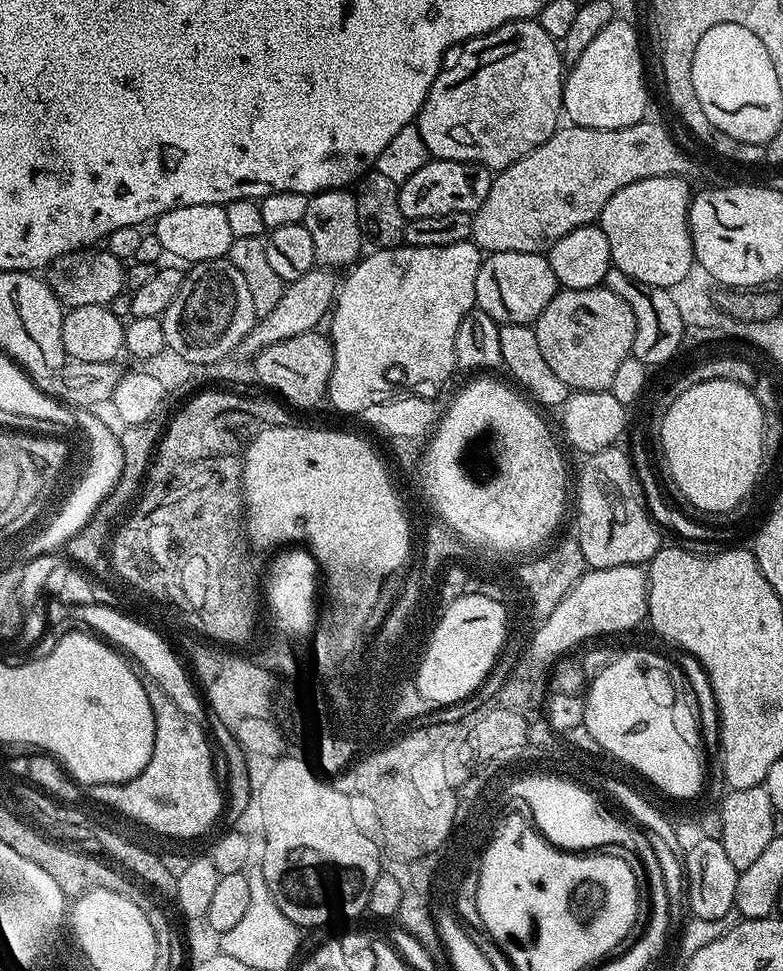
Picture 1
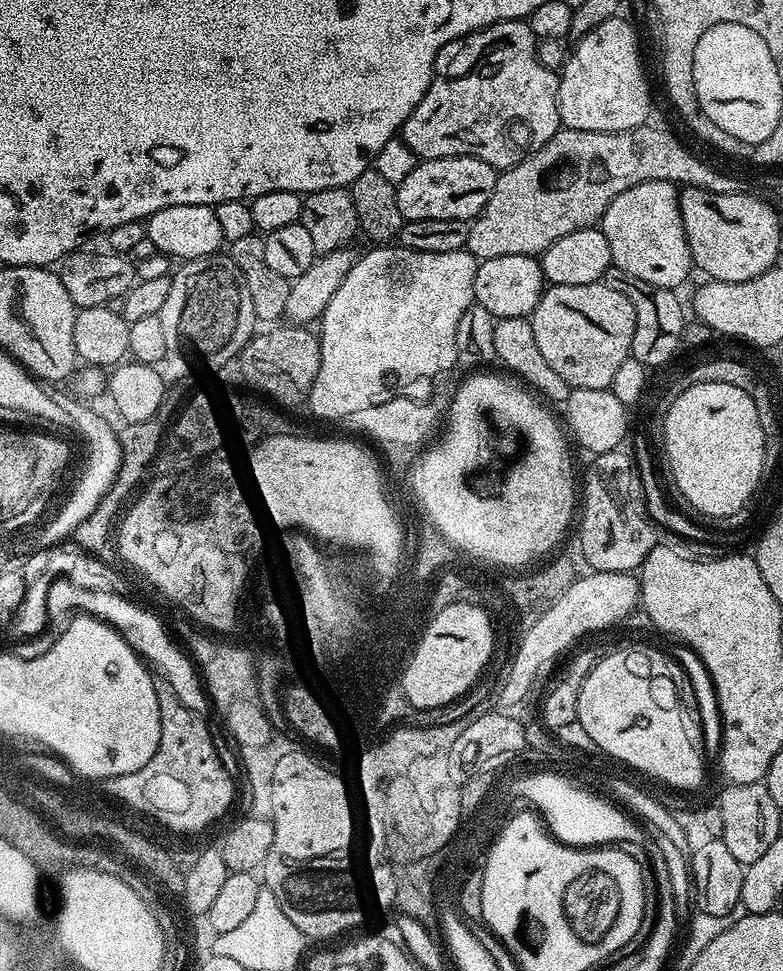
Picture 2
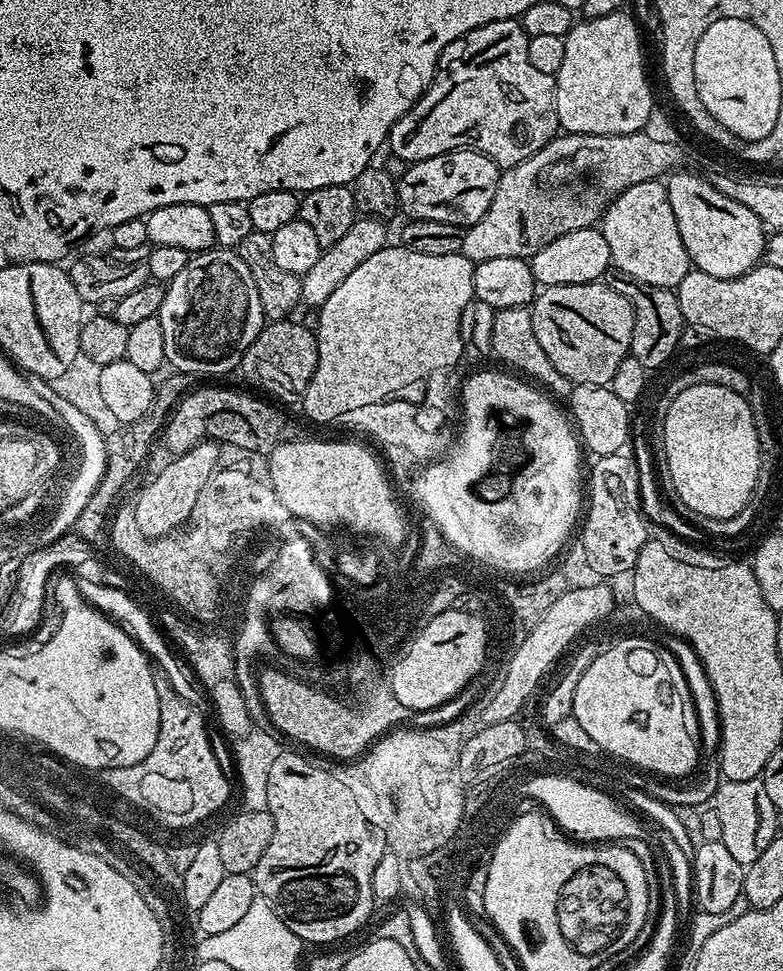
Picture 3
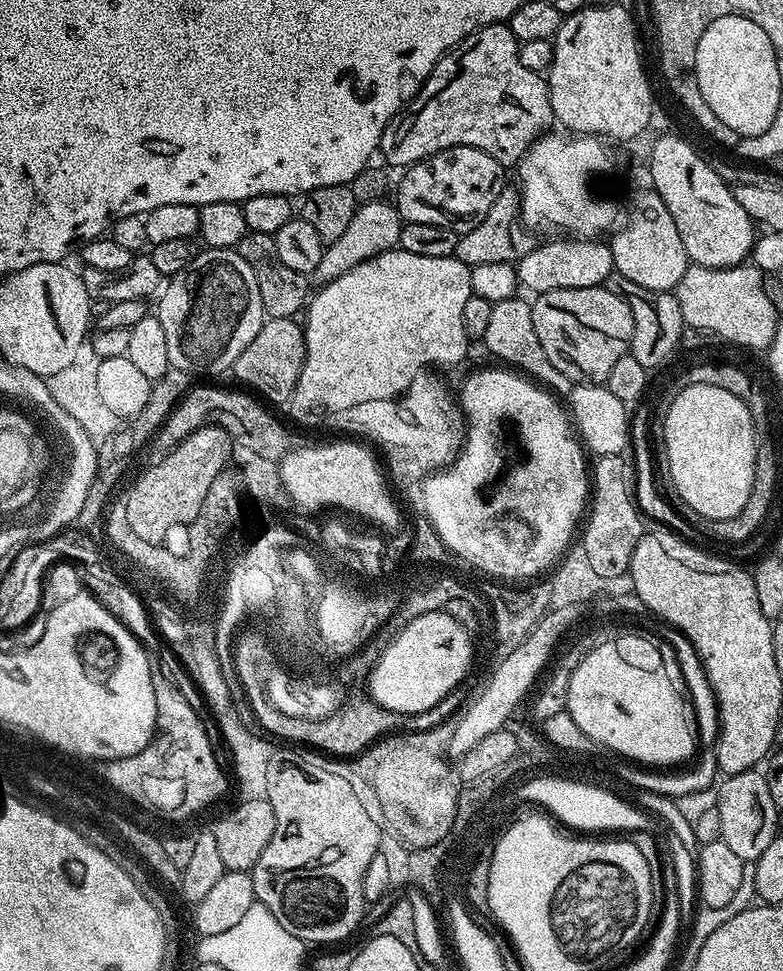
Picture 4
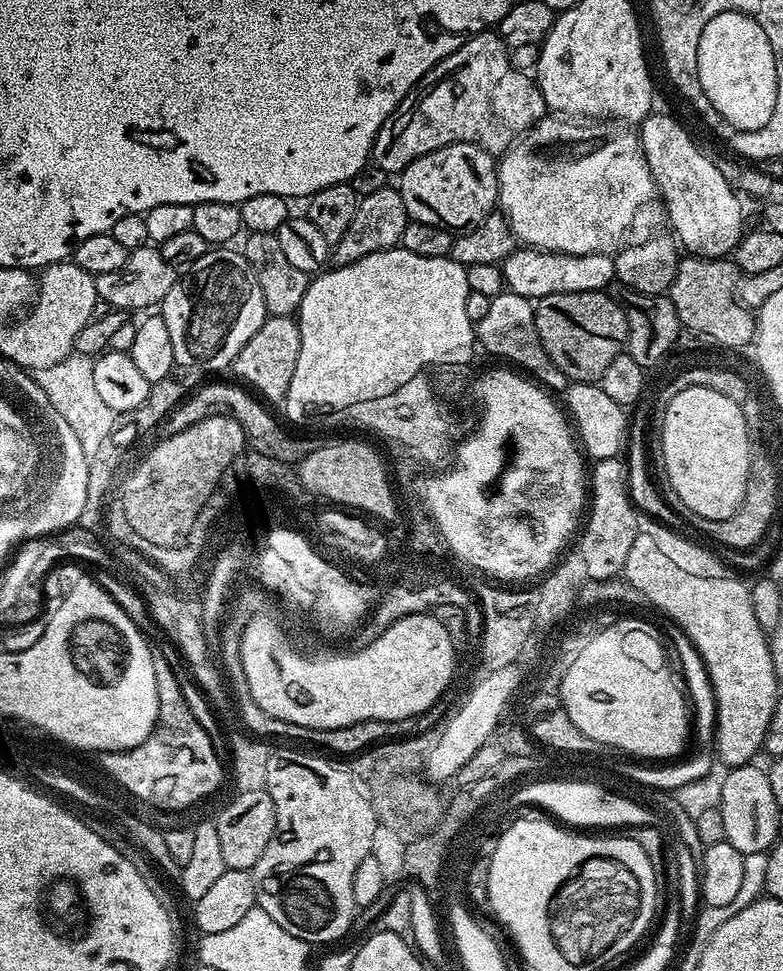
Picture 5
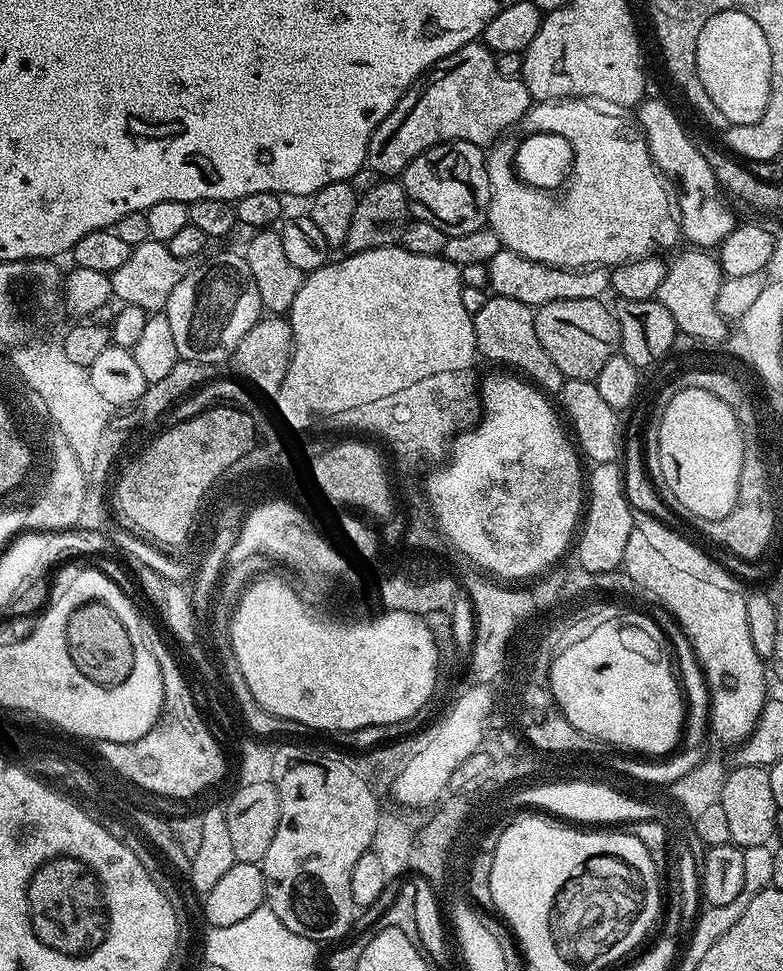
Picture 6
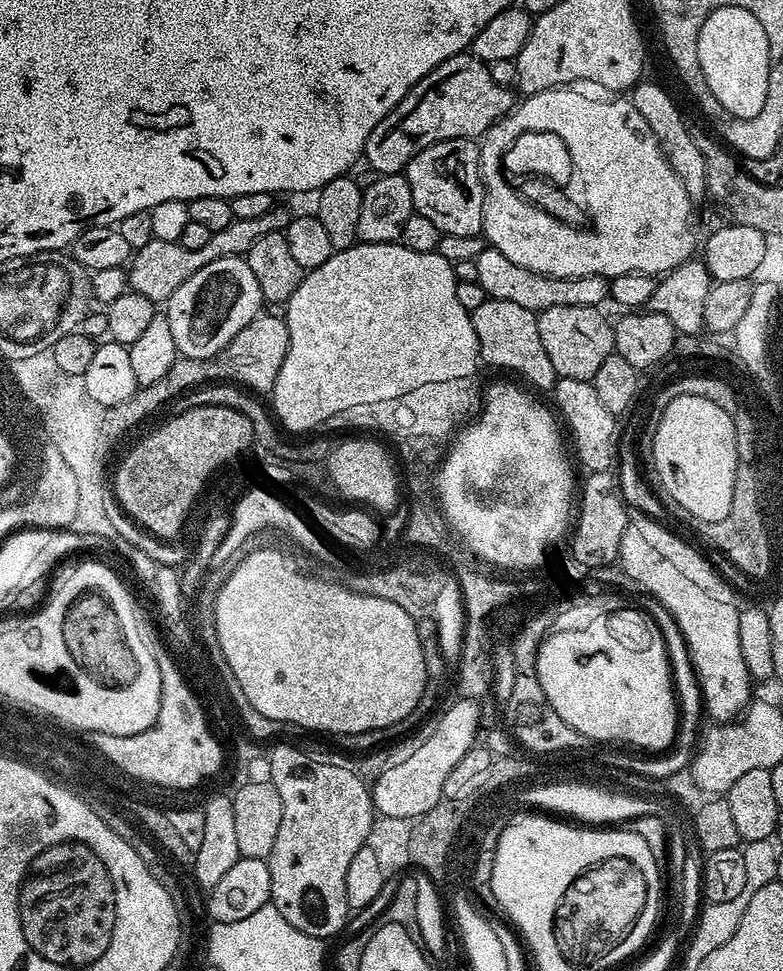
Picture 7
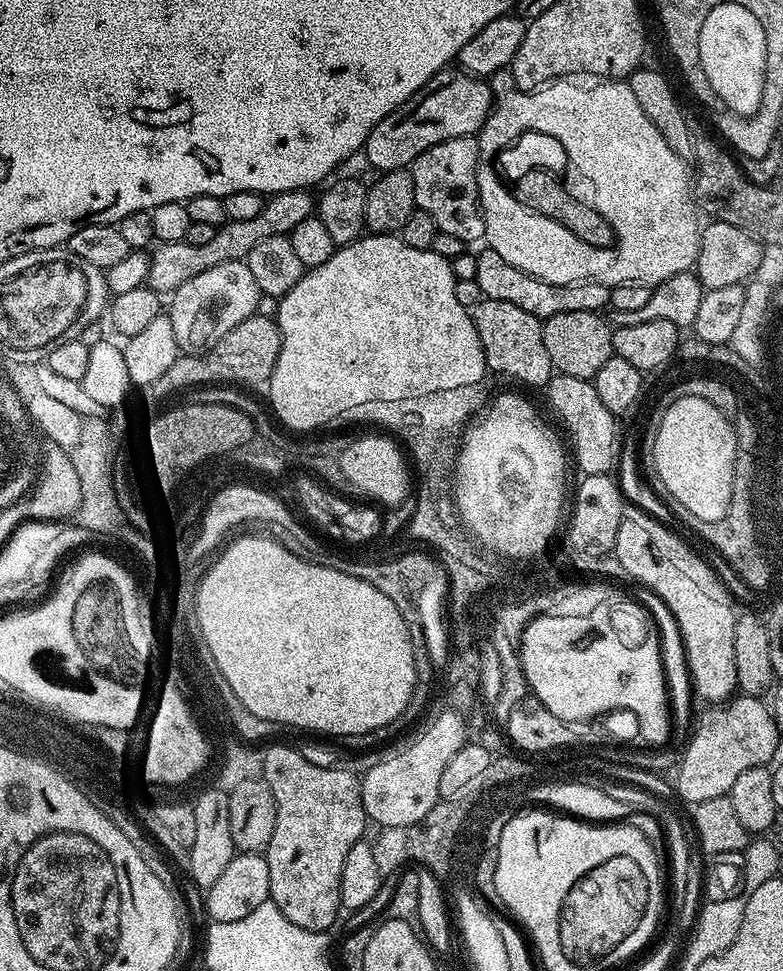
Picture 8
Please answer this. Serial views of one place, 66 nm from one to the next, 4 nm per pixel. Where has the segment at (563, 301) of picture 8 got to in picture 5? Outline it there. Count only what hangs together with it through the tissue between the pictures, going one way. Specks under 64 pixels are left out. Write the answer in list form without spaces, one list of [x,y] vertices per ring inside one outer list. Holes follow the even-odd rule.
[[[517,247],[502,262],[504,286],[507,291],[522,294],[522,298],[533,302],[550,294],[578,294],[579,292],[603,292],[616,280],[616,262],[611,255],[566,254],[565,252],[543,252],[540,248]]]

